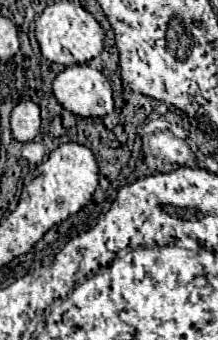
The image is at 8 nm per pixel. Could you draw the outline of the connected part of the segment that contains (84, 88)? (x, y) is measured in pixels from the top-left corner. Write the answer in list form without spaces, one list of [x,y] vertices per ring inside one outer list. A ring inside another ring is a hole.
[[[72,65],[60,71],[52,91],[64,109],[80,117],[104,117],[114,109],[108,79],[88,65]]]

